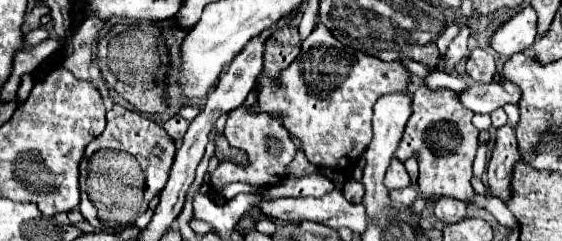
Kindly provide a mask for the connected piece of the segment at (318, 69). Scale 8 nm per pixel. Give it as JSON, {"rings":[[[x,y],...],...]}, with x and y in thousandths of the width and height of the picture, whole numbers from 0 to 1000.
{"rings":[[[562,104],[559,129],[544,154],[537,178],[534,237],[512,270],[512,286],[502,286],[502,303],[484,328],[473,303],[463,303],[463,336],[456,336],[459,361],[459,452],[473,469],[495,469],[502,494],[502,519],[534,577],[541,610],[541,643],[552,676],[566,693],[605,693],[609,660],[609,701],[616,693],[619,660],[637,660],[651,627],[651,610],[662,585],[662,444],[665,419],[676,394],[715,378],[726,361],[730,303],[712,270],[712,253],[680,253],[673,237],[651,228],[644,212],[616,203],[609,195],[594,154],[587,154],[584,120],[577,104]]]}

